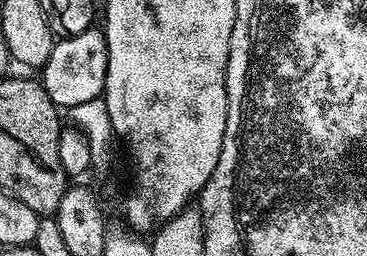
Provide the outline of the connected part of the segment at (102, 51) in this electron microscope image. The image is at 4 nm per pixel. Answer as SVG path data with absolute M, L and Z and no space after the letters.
M92 25L84 33L76 33L59 38L52 49L52 57L48 57L45 67L40 71L40 82L48 97L59 109L69 109L76 105L84 105L84 101L99 98L106 90L106 74L108 73L108 45L105 34L97 31L97 26Z

